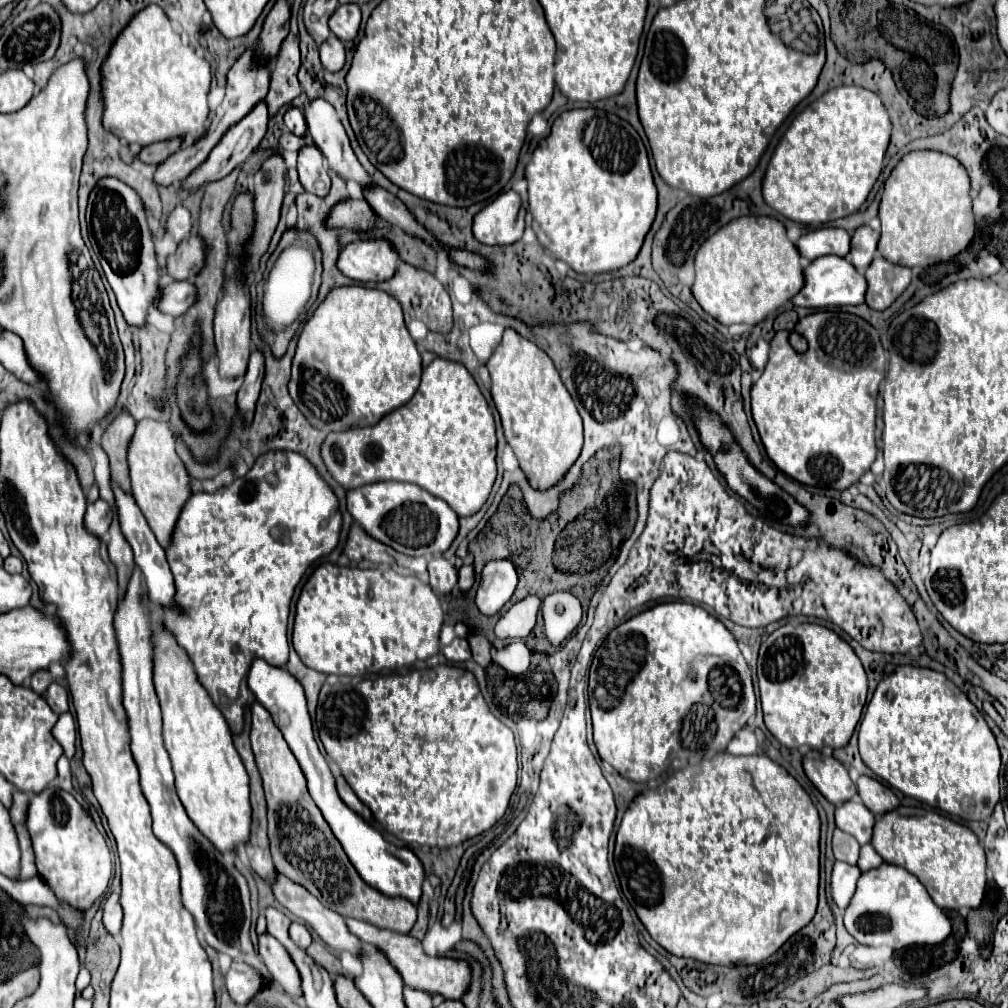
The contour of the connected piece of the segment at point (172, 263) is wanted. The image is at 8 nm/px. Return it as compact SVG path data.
M194 235L178 245L178 251L168 257L168 273L176 281L192 281L206 263L206 243L200 235Z

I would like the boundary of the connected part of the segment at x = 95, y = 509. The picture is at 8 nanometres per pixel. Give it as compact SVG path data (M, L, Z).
M98 499L96 503L88 505L86 517L84 517L84 527L86 527L88 533L92 533L92 535L102 539L108 533L110 521L112 521L112 511L102 499Z

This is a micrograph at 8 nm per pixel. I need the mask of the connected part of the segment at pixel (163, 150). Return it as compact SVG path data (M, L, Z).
M180 137L170 139L170 141L160 141L160 143L152 143L148 147L144 147L138 153L138 159L150 165L160 165L164 163L170 155L174 155L180 149Z

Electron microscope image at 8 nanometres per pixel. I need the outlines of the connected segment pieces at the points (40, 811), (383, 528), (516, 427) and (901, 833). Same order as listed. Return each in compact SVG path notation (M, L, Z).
M50 785L44 791L30 795L26 825L32 837L40 877L44 877L58 899L80 911L90 909L94 901L104 895L112 877L112 857L92 817L86 815L68 791Z
M384 481L348 491L348 511L368 535L404 555L446 553L458 535L458 515L442 499L414 483Z
M506 329L500 345L486 363L492 379L492 399L502 419L504 435L532 489L548 491L558 485L582 451L582 417L564 389L552 359L532 341Z
M900 805L898 809L888 811L878 817L870 843L886 863L900 865L900 867L908 869L912 875L916 875L922 881L922 885L926 887L926 891L930 893L932 901L941 909L955 910L966 918L971 909L980 907L984 889L986 889L986 873L984 873L986 857L984 857L982 845L978 843L978 837L968 827L952 821L950 817L934 813L934 811L918 811L918 809Z

